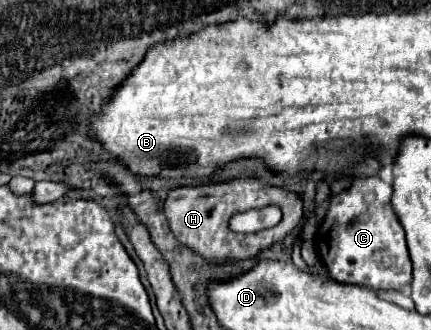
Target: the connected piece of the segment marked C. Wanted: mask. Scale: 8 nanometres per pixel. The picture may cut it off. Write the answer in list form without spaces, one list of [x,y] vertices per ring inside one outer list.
[[[358,177],[338,195],[330,197],[326,217],[318,229],[318,251],[324,267],[340,283],[366,285],[374,291],[400,289],[412,281],[412,261],[404,229],[390,205],[392,187],[380,177]]]

